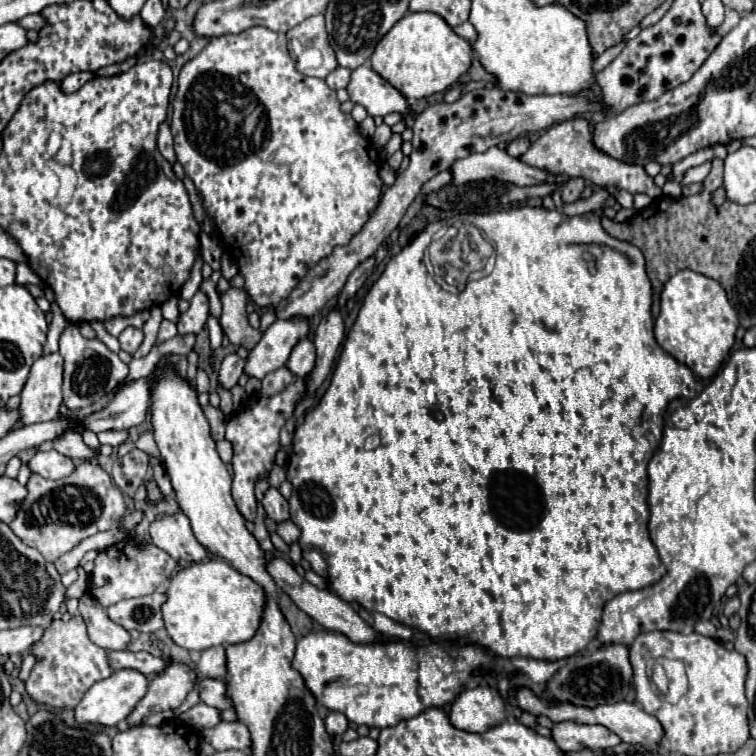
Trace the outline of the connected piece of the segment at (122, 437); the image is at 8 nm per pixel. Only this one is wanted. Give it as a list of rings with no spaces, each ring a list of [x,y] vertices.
[[[104,431],[104,433],[98,433],[98,439],[102,445],[112,445],[112,447],[120,447],[122,443],[126,443],[128,439],[128,431]]]

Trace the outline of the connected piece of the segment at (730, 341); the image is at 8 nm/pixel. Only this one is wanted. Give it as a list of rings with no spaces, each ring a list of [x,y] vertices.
[[[682,269],[672,275],[660,295],[660,315],[654,323],[654,335],[658,345],[688,365],[696,375],[708,379],[714,377],[722,361],[734,345],[734,333],[738,327],[738,313],[730,305],[722,285],[702,273]]]

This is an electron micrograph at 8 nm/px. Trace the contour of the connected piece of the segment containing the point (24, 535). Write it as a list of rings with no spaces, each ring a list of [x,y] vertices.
[[[94,459],[82,461],[72,475],[60,481],[32,475],[26,489],[28,495],[22,499],[10,529],[28,547],[38,549],[46,561],[56,561],[60,555],[74,549],[82,539],[116,527],[126,509],[120,489]]]

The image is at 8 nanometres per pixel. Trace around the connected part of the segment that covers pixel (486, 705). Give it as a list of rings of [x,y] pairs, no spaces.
[[[490,685],[462,691],[450,707],[450,723],[468,733],[486,733],[504,721],[504,699]]]

